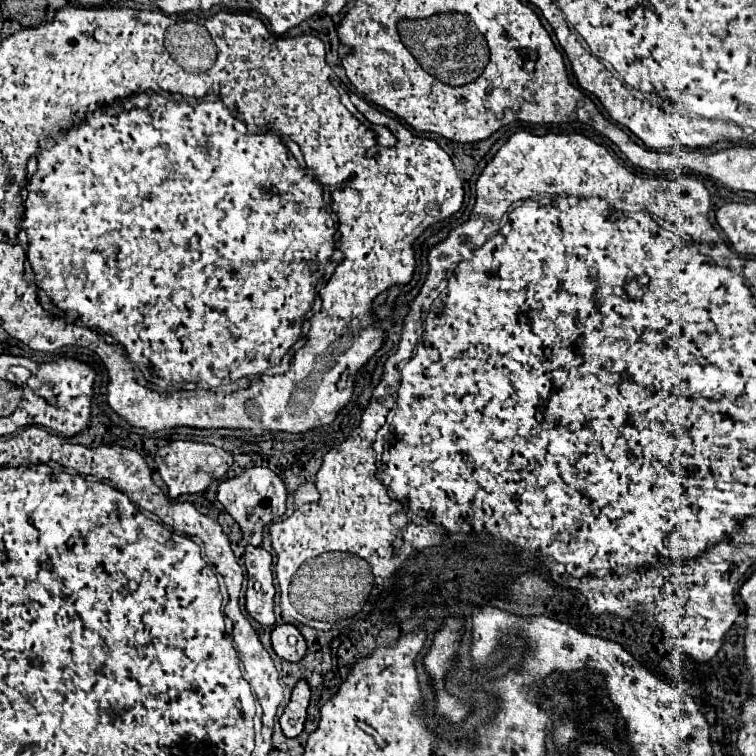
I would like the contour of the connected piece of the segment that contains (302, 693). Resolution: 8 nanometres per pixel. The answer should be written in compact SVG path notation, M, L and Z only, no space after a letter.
M299 681L291 693L291 701L285 707L285 713L281 715L279 723L283 729L283 735L293 739L303 731L305 719L307 719L307 707L309 707L309 699L311 699L311 691L309 685L305 681Z

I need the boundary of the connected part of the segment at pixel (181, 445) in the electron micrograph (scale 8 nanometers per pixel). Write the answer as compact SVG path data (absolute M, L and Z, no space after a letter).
M173 441L165 447L161 447L155 455L157 471L161 479L167 485L167 493L171 499L177 499L179 495L193 495L203 489L207 489L213 481L223 479L229 467L233 465L233 459L227 451L209 445L209 443L195 443L195 441Z

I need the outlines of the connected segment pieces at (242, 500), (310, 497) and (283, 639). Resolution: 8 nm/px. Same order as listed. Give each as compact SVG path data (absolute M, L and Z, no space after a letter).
M253 467L233 479L219 483L217 499L225 507L225 511L237 521L237 525L241 527L243 543L257 547L257 545L261 545L261 539L263 539L263 527L267 523L271 523L275 517L281 517L285 513L287 491L285 491L285 483L281 481L281 477L275 475L271 469Z
M301 483L297 489L295 489L295 507L301 507L305 503L313 503L313 501L319 501L319 491L313 483Z
M295 625L275 627L273 635L271 635L271 647L277 653L277 657L281 657L283 661L289 661L289 663L301 661L307 651L305 639Z

